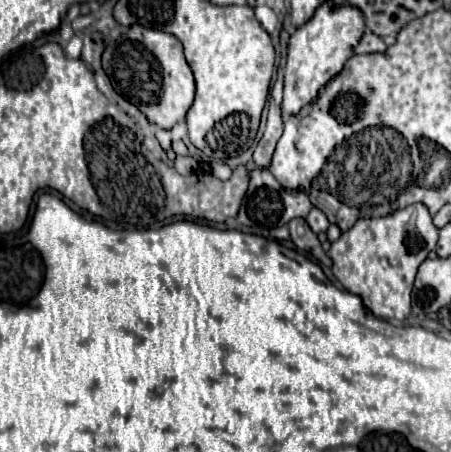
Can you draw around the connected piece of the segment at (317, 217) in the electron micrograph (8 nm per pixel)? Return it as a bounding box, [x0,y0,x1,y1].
[306,208,330,234]

